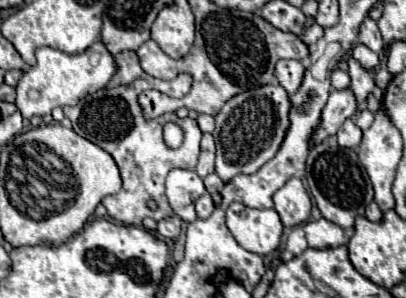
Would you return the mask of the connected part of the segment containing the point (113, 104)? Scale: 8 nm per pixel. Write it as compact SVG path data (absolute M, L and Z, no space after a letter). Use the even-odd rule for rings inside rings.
M125 50L125 52L117 54L115 60L119 60L119 72L113 76L113 80L119 80L119 82L109 84L107 88L81 98L75 106L65 106L63 112L65 112L65 116L69 116L73 130L79 136L87 138L89 142L101 146L105 152L109 152L121 170L123 190L119 194L107 196L103 200L103 206L107 208L109 216L115 218L117 222L135 224L135 226L139 226L143 222L143 218L153 218L159 222L159 220L169 218L173 214L173 210L165 198L165 178L167 178L169 170L173 170L173 168L195 170L197 158L199 158L201 130L193 118L177 118L177 114L163 114L159 118L147 120L143 116L139 102L137 102L137 96L143 90L155 88L171 98L181 98L189 92L193 78L189 74L179 74L175 80L169 80L169 82L159 80L159 78L155 80L143 72L139 58L133 50ZM169 120L177 122L183 128L185 140L191 144L189 148L175 152L175 150L165 146L163 124ZM149 200L157 202L157 212L149 208Z

